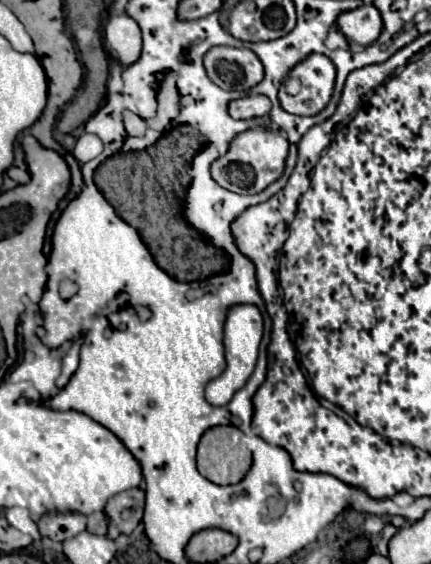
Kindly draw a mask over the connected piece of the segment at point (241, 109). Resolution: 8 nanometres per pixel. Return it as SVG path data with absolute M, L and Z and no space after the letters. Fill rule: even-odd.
M246 96L230 102L230 116L236 120L248 120L270 114L270 100L266 96Z

